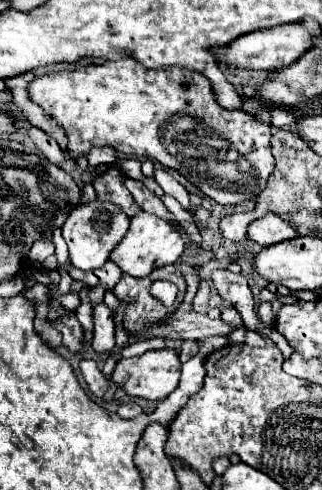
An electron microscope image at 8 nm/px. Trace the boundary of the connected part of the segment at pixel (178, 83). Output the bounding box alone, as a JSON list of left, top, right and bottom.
[29,58,275,204]

